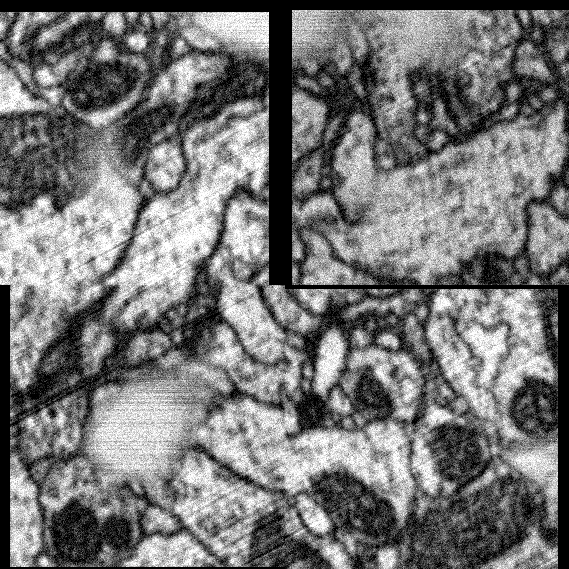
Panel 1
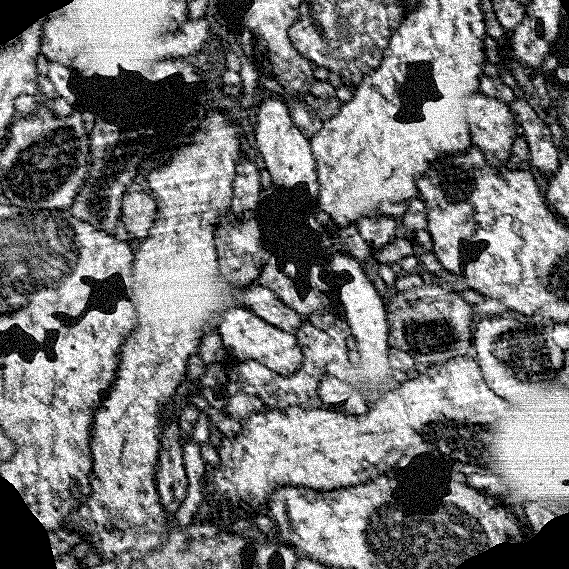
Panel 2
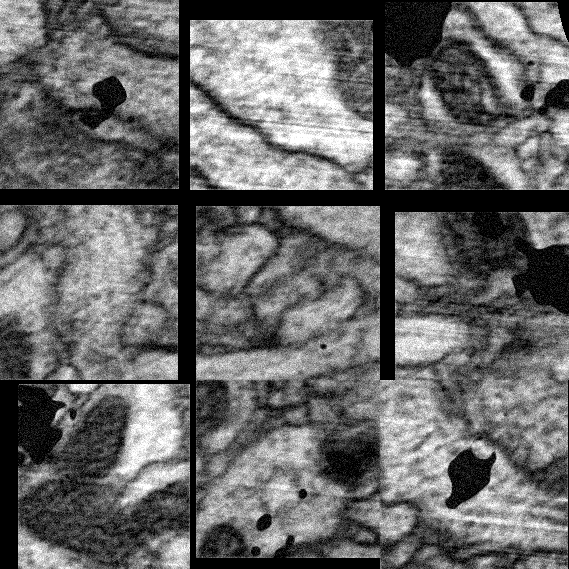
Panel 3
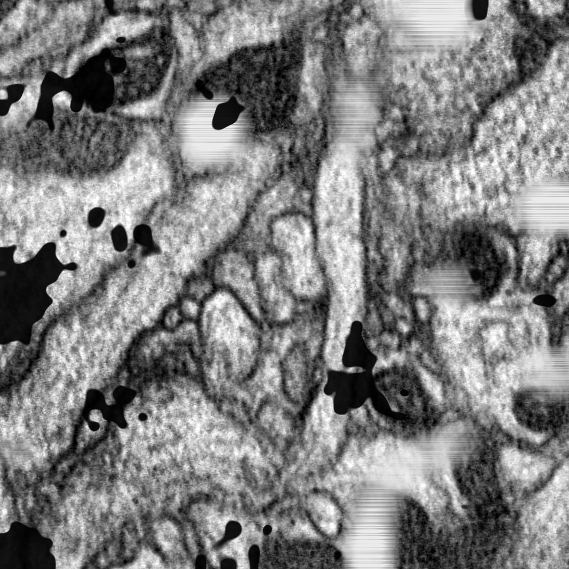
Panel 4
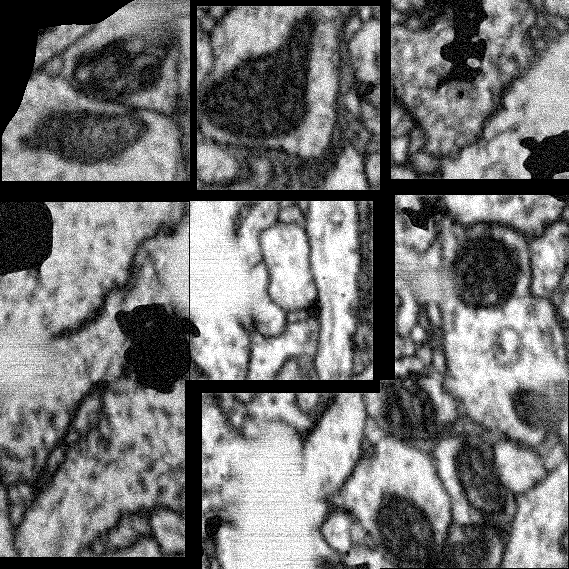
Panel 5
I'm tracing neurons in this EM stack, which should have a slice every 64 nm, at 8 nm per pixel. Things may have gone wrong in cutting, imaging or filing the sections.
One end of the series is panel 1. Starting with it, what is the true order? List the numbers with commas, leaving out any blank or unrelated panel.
1, 2, 3, 4, 5

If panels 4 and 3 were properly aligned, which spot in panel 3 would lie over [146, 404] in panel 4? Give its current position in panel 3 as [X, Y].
[128, 172]

